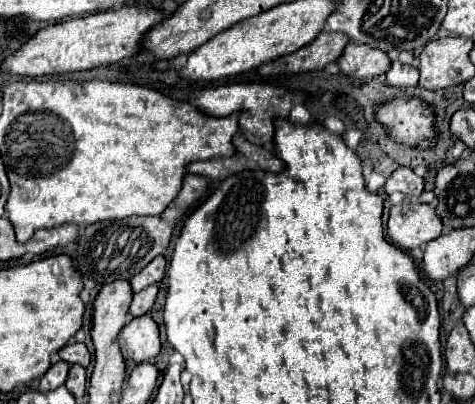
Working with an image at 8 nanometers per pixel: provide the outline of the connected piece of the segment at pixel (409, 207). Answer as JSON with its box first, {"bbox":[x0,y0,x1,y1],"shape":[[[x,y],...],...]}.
{"bbox":[387,201,441,251],"shape":[[[419,201],[401,203],[391,207],[387,221],[387,237],[405,251],[421,247],[441,235],[441,219],[435,215],[433,205]]]}

